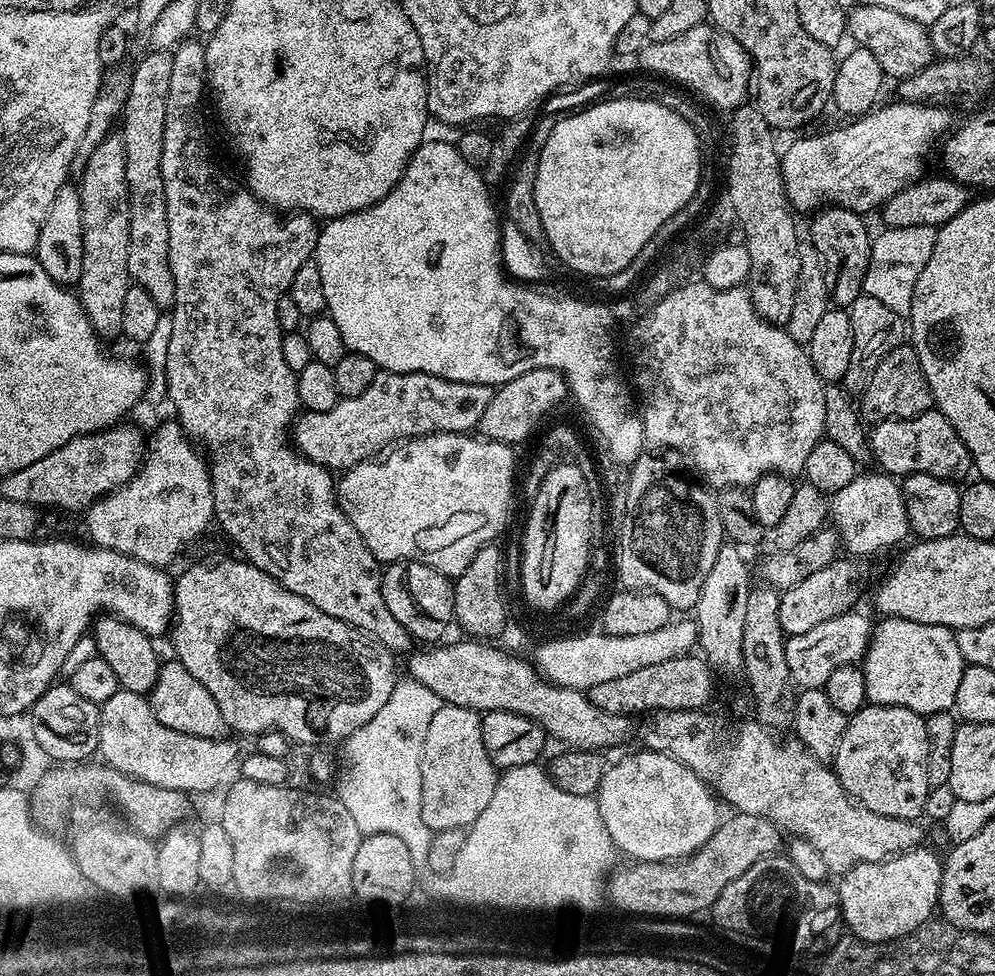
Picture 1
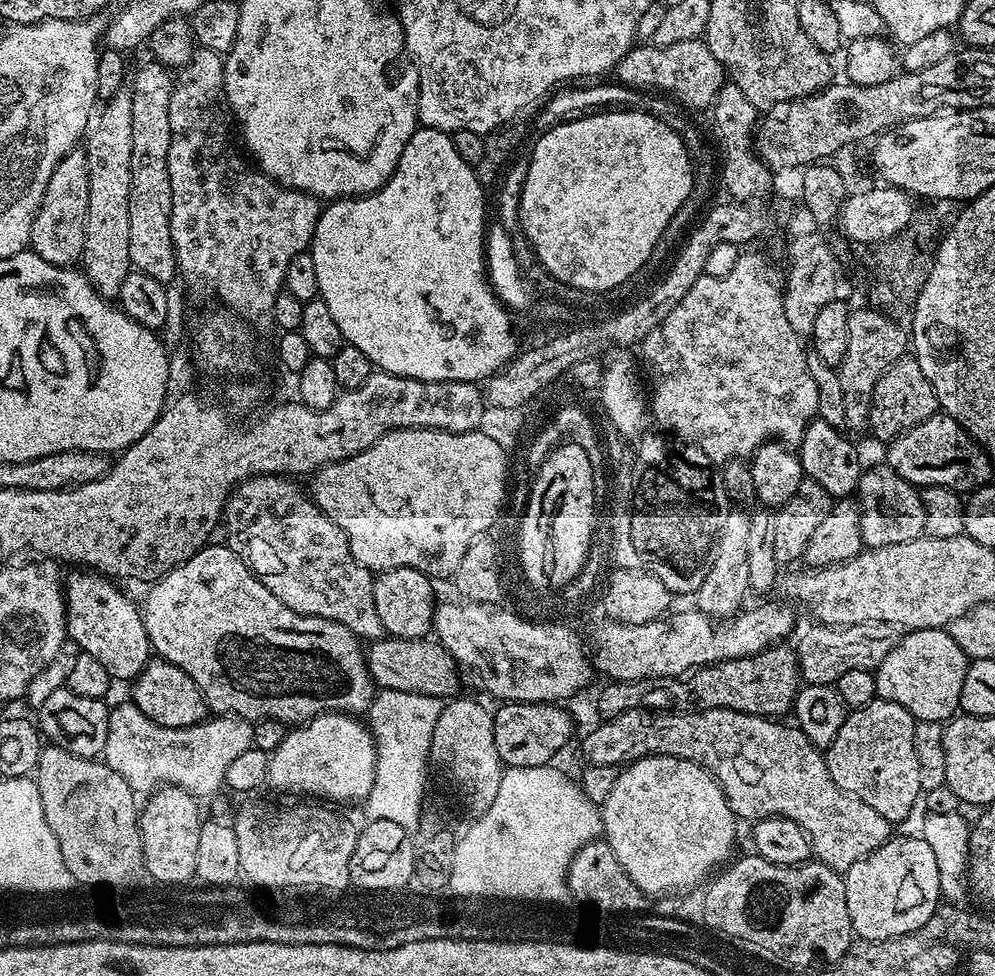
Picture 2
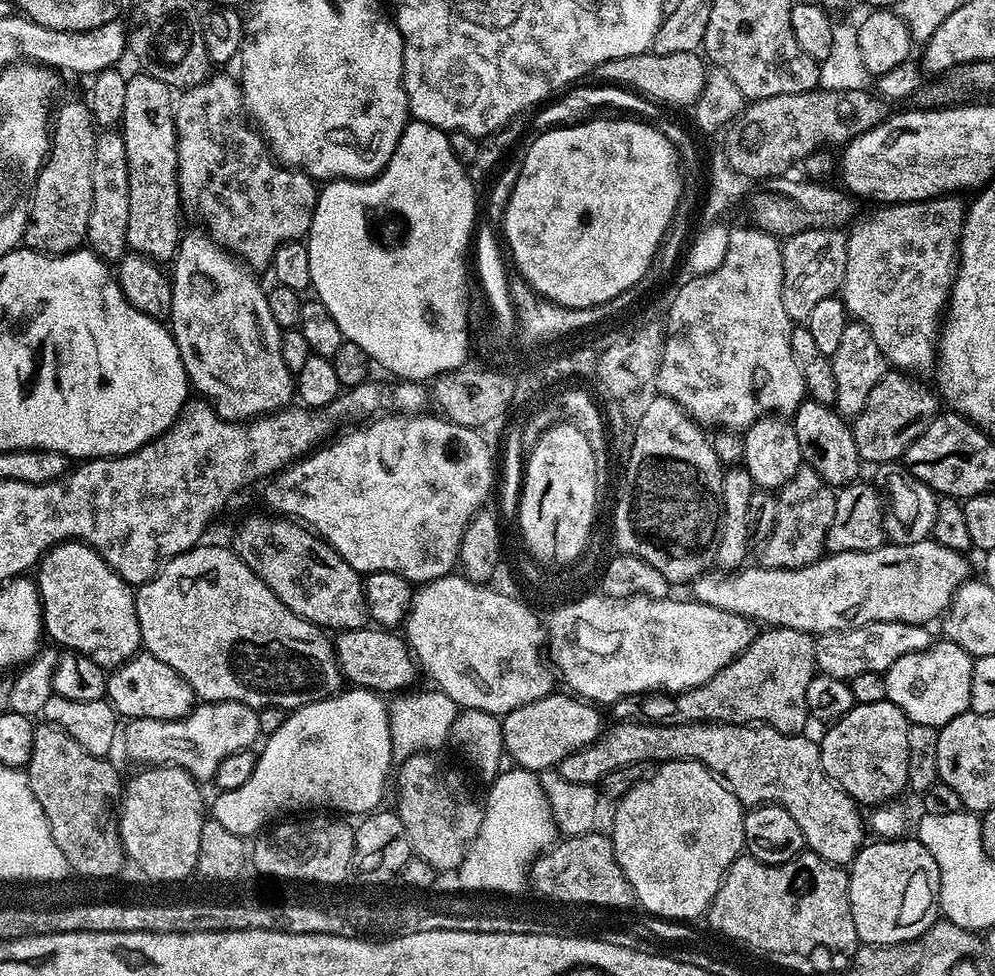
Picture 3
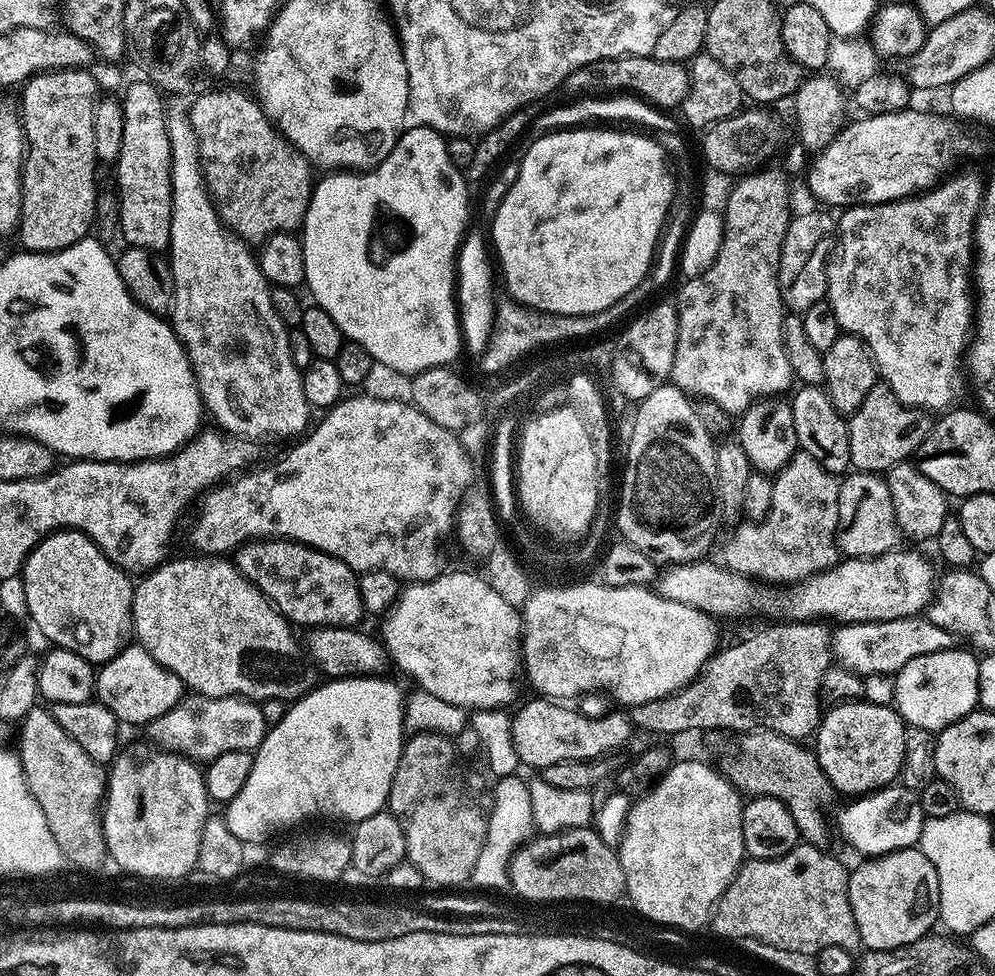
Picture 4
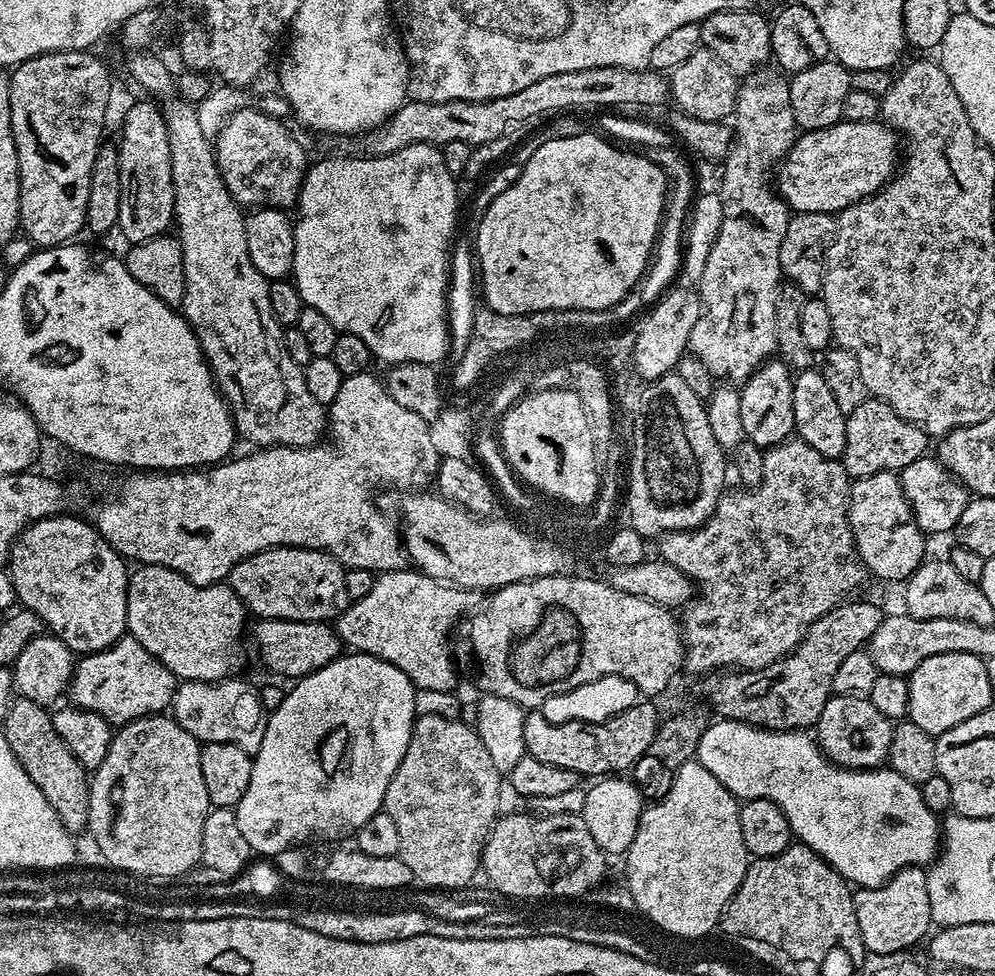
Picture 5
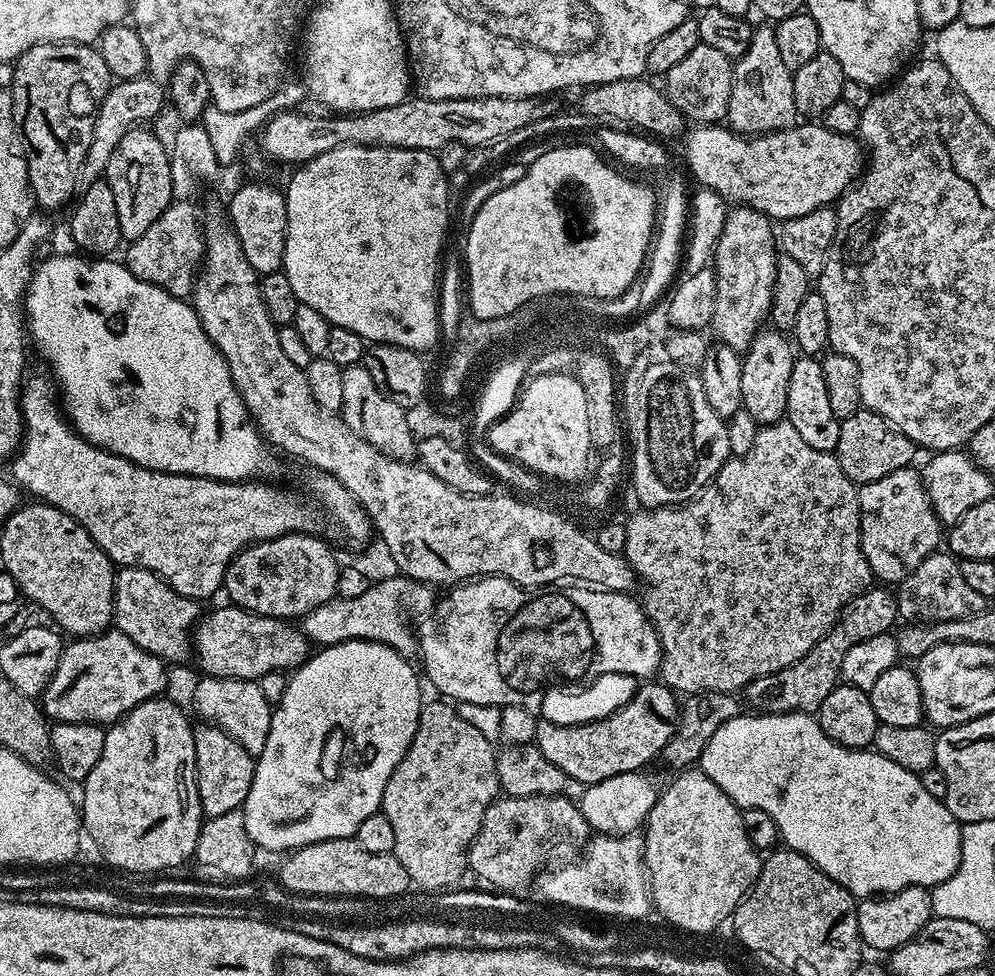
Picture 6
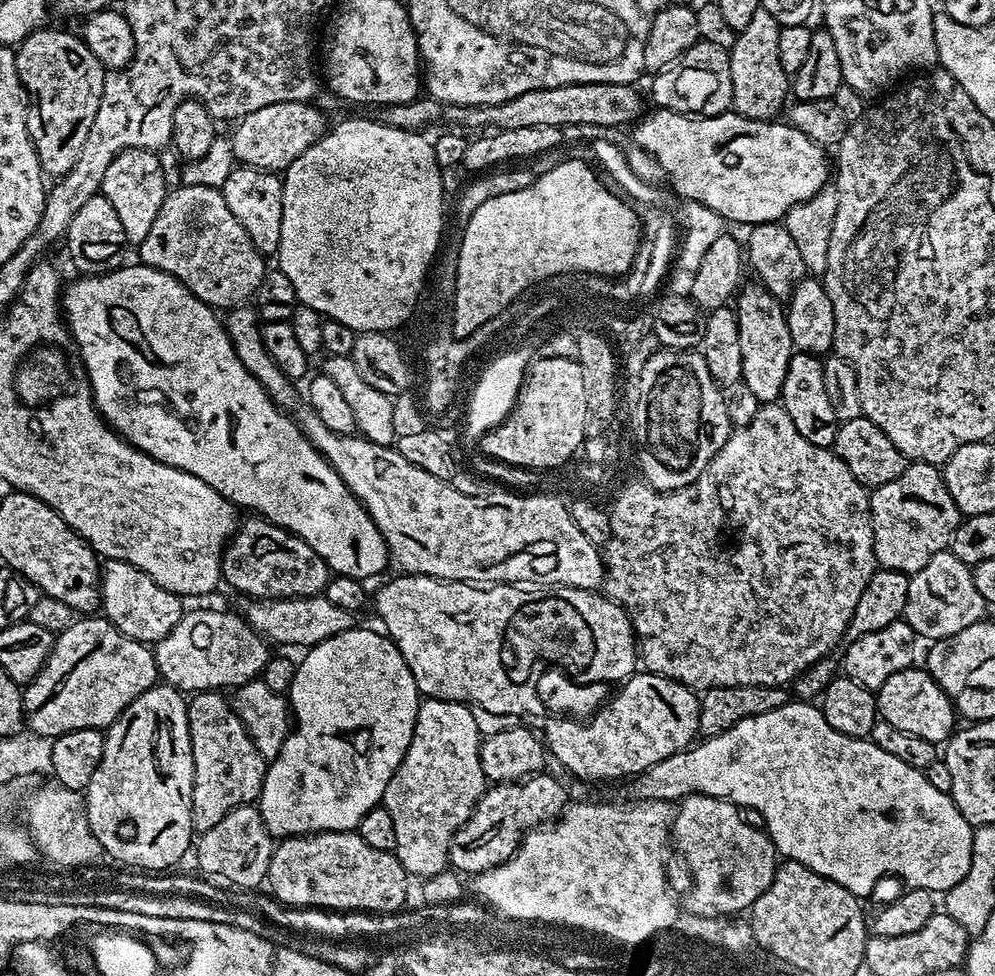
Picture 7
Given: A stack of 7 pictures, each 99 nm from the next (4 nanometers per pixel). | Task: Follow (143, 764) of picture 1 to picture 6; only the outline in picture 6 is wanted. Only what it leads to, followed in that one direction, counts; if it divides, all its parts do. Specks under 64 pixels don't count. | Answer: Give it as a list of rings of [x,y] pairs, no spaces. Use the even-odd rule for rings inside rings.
[[[204,676],[192,692],[192,704],[201,721],[220,728],[234,738],[252,757],[262,754],[266,738],[270,734],[273,705],[266,702],[259,683],[255,680],[235,680],[221,676]]]

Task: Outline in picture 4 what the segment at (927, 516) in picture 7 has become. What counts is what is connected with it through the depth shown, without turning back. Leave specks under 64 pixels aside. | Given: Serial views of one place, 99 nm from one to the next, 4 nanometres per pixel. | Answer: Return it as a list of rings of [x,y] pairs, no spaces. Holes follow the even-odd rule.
[[[853,471],[840,480],[838,490],[838,526],[836,542],[848,558],[871,558],[895,552],[901,547],[900,523],[894,514],[894,502],[883,475]]]

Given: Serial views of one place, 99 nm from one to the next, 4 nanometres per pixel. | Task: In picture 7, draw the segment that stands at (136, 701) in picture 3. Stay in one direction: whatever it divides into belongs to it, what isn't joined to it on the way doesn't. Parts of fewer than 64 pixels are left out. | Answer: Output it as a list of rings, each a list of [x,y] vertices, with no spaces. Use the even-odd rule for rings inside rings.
[[[88,614],[77,618],[70,630],[55,637],[44,669],[23,689],[24,719],[35,735],[51,738],[83,728],[104,730],[124,713],[126,706],[130,706],[134,698],[146,694],[146,690],[153,688],[156,683],[158,673],[155,651],[149,645],[122,634],[103,615]]]

